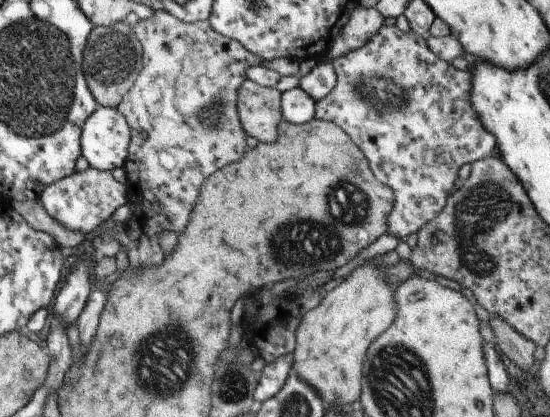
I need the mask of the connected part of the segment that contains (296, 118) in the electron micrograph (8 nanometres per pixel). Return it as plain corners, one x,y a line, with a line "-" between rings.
301,87
281,94
283,119
294,124
307,124
315,119
317,102

